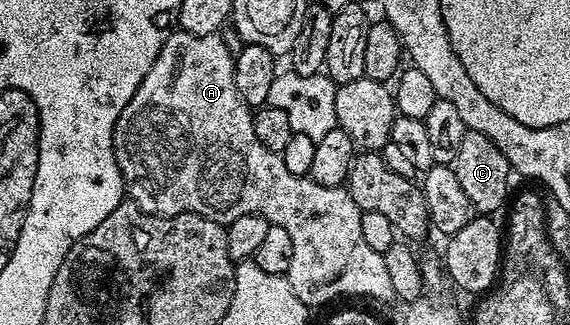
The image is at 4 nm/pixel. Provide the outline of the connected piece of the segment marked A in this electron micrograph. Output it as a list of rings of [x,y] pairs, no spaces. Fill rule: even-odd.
[[[177,28],[169,35],[169,39],[163,44],[163,48],[155,60],[155,64],[151,64],[151,72],[147,72],[147,76],[143,76],[143,84],[139,84],[135,96],[131,96],[127,108],[123,108],[123,112],[115,124],[113,151],[125,181],[126,195],[136,202],[137,207],[143,212],[159,214],[167,218],[188,212],[199,216],[207,216],[207,220],[228,224],[239,220],[239,216],[261,214],[269,221],[271,226],[287,228],[295,252],[291,259],[291,268],[287,277],[295,296],[299,296],[299,300],[306,308],[321,306],[324,302],[331,301],[332,298],[343,297],[344,294],[362,294],[363,297],[374,298],[377,302],[390,301],[393,298],[393,289],[387,272],[387,264],[383,264],[383,254],[375,252],[375,248],[371,248],[368,246],[367,240],[363,240],[363,228],[359,225],[362,211],[355,204],[355,200],[351,200],[348,189],[345,186],[324,186],[314,182],[308,176],[300,178],[291,172],[287,172],[287,164],[283,164],[281,156],[267,148],[263,148],[263,144],[259,144],[259,136],[255,136],[255,128],[253,127],[253,110],[239,96],[239,88],[235,88],[234,57],[234,51],[232,49],[229,51],[228,44],[217,34],[195,36],[191,32]]]

